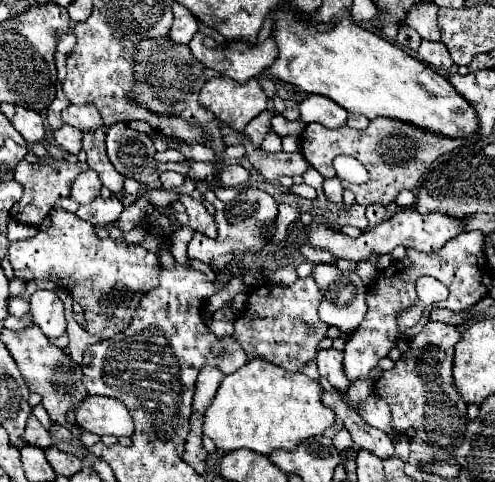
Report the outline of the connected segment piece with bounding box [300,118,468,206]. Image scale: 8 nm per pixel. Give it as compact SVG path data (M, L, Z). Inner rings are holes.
M376 118L370 122L370 126L366 130L354 130L348 126L342 126L338 130L328 130L322 124L308 124L304 128L304 132L300 134L300 146L302 146L302 154L304 158L324 176L324 178L334 178L334 166L332 160L338 154L348 154L354 156L358 162L362 162L362 166L368 170L370 178L366 184L360 184L352 188L352 184L342 182L344 188L354 190L356 202L362 206L368 204L390 204L394 202L396 194L404 188L414 190L420 186L420 178L422 174L428 170L428 166L442 154L466 144L468 140L450 140L444 136L436 136L430 132L424 132L416 126L398 122L398 120L388 120L388 118Z

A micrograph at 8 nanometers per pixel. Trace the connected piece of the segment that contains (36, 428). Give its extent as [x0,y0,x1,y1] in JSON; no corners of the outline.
[20,416,50,450]

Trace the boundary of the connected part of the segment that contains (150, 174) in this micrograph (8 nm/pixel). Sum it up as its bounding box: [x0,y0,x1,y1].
[105,122,160,188]

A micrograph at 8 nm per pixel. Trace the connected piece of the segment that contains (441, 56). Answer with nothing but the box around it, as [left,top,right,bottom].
[418,40,454,70]

